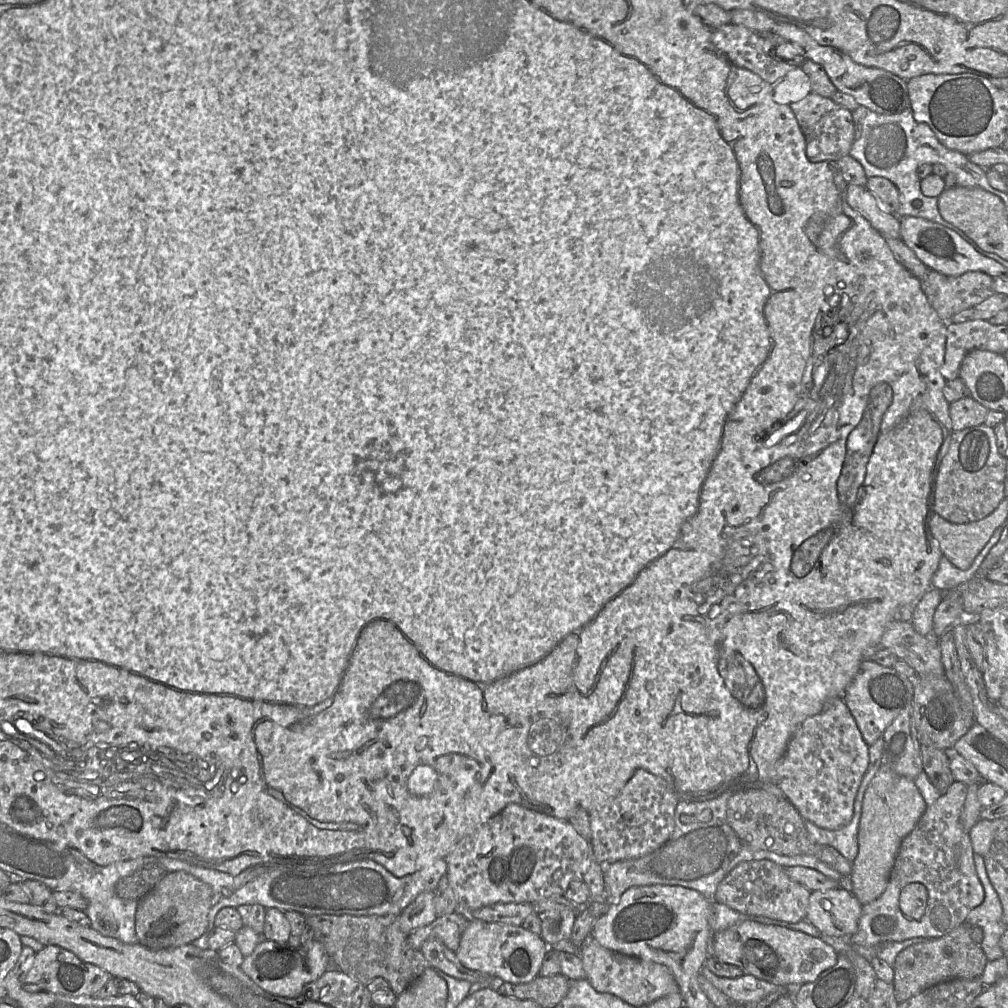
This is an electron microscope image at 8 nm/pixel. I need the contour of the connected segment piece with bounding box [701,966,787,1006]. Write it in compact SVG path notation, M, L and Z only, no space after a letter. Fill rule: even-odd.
M704 966L701 969L701 974L739 1006L759 1001L779 988L787 987L758 979L749 974L738 978L718 977Z

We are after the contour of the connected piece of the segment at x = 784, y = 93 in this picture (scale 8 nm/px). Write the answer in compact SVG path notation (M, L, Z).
M800 67L787 73L771 84L771 95L775 102L792 104L811 93L810 79Z

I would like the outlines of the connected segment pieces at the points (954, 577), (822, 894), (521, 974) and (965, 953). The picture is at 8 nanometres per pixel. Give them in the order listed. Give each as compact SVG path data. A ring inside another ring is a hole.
M1004 525L995 530L988 543L974 559L972 565L966 570L957 568L943 555L940 559L938 569L932 577L931 586L942 592L946 592L975 577L980 565L990 550L999 541L1003 529Z
M835 888L811 891L806 920L822 934L848 939L858 928L862 904L852 892Z
M472 919L462 935L456 955L469 969L504 982L518 984L528 983L539 975L547 951L548 946L542 937L523 928L522 925Z
M963 923L940 938L912 945L901 951L893 965L897 1002L900 1004L941 982L980 978L988 959L981 946L972 940L970 932L971 926Z

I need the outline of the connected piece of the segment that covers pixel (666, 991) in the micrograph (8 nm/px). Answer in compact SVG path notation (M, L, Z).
M592 938L580 945L579 955L585 970L585 980L597 992L616 996L629 1005L641 1007L679 991L677 982L665 966L609 951Z

